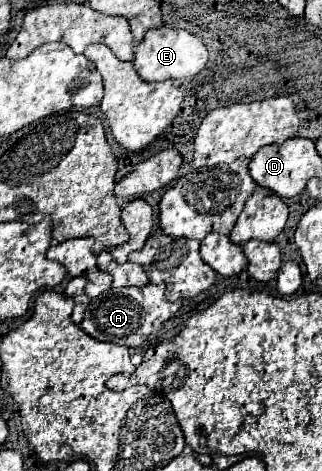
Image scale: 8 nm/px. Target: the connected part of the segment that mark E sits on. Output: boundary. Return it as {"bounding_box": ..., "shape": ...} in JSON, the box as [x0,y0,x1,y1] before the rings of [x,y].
{"bounding_box":[134,28,208,82],"shape":[[[154,28],[148,30],[144,40],[134,46],[134,68],[146,82],[162,82],[168,78],[192,78],[196,76],[208,62],[208,50],[204,42],[190,34],[188,30],[178,28]]]}

